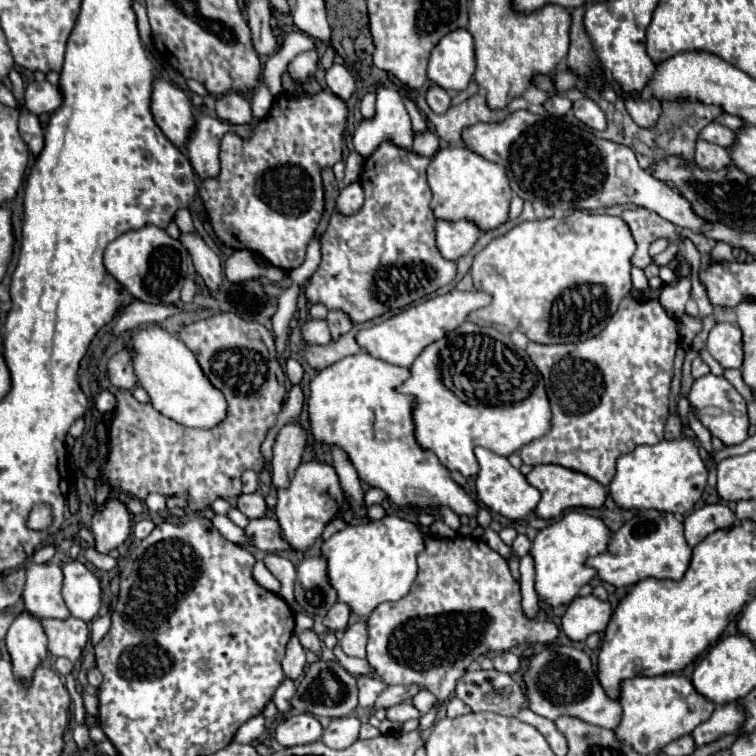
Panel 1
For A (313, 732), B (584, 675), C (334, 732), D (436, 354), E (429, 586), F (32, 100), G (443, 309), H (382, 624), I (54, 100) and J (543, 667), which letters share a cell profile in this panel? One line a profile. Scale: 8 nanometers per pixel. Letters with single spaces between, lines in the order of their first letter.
A
B J
C
D
E H
F I
G

